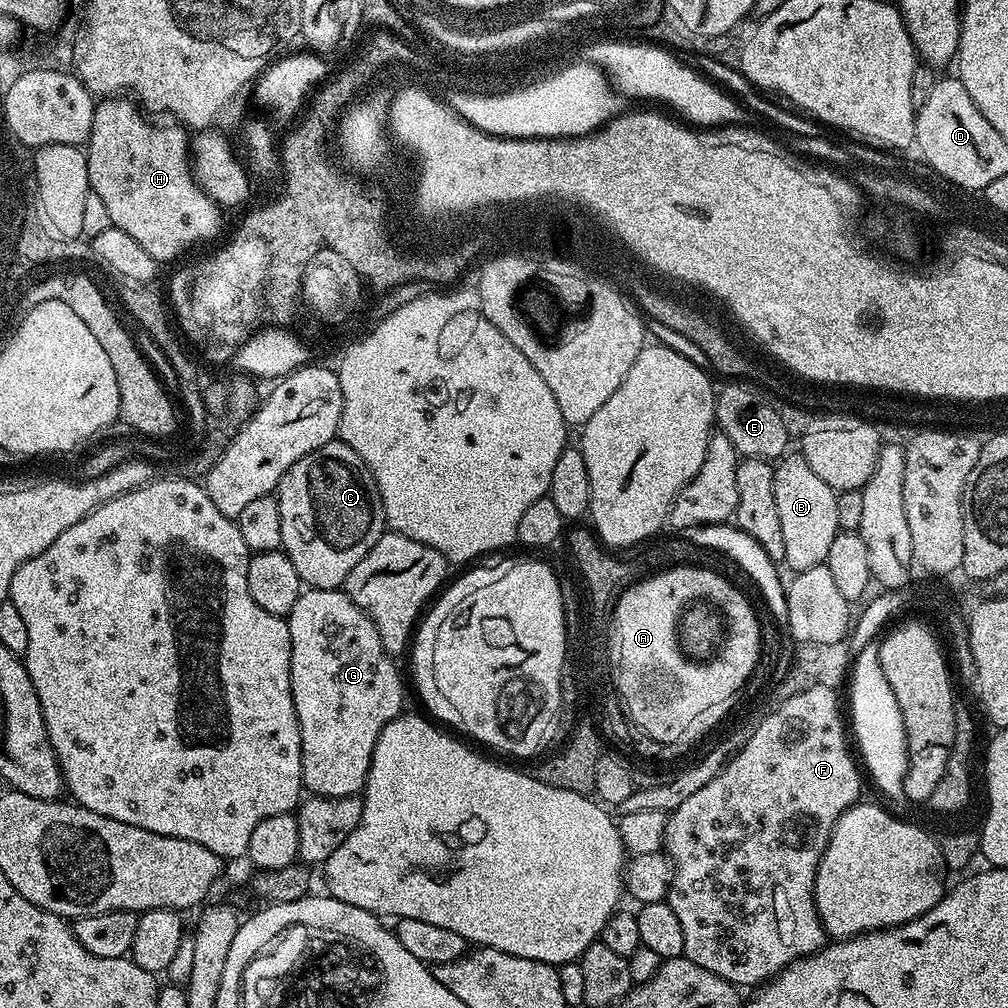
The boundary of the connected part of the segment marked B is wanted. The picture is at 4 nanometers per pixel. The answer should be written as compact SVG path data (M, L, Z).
M799 454L785 455L775 465L774 502L778 502L778 522L782 526L782 539L786 545L783 563L792 567L793 573L810 570L825 563L830 554L838 526L837 493L833 492Z

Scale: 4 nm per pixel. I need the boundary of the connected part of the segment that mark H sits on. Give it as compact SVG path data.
M104 98L97 103L92 129L86 141L88 187L98 194L98 198L102 198L113 228L130 234L130 238L135 238L138 246L150 254L150 258L164 262L178 259L195 244L214 239L220 232L222 209L194 179L189 133L180 126L159 128L147 119L151 120L128 98Z

